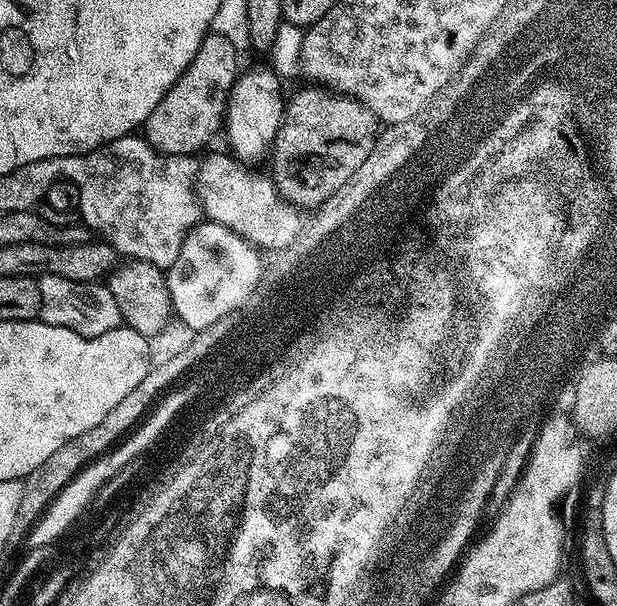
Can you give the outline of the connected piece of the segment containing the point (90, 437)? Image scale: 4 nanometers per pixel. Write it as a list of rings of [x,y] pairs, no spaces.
[[[204,334],[193,343],[187,344],[182,350],[181,356],[171,358],[167,356],[163,358],[164,362],[156,361],[147,371],[145,380],[141,380],[141,384],[137,384],[137,388],[133,388],[133,392],[128,392],[108,412],[105,420],[101,420],[101,424],[89,428],[89,432],[81,432],[81,436],[69,440],[69,444],[61,444],[61,448],[57,448],[57,452],[53,452],[53,456],[49,456],[49,460],[45,460],[45,464],[33,468],[33,472],[29,472],[29,476],[22,479],[23,491],[21,492],[21,504],[17,508],[16,527],[23,532],[30,531],[32,525],[41,518],[43,510],[46,510],[54,502],[55,497],[74,480],[76,474],[84,466],[94,462],[96,458],[102,458],[120,439],[130,434],[143,421],[149,409],[166,391],[171,379],[175,379],[175,374],[179,374],[179,370],[183,370],[183,366],[187,366],[187,362],[195,362],[195,358],[199,358],[199,354],[203,354],[203,350],[207,350],[208,344],[209,334]]]

